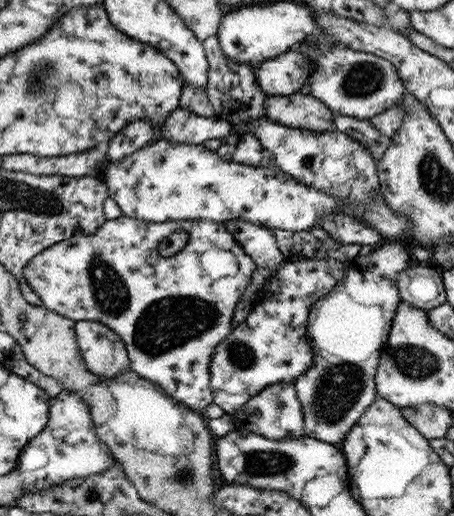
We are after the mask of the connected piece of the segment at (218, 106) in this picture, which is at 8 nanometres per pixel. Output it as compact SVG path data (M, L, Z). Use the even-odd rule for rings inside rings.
M215 36L208 37L202 43L208 65L205 93L210 106L214 109L214 118L225 121L232 130L242 133L242 129L246 127L246 123L250 123L250 120L265 117L263 104L267 96L255 83L255 66L236 64L227 60L221 53Z

